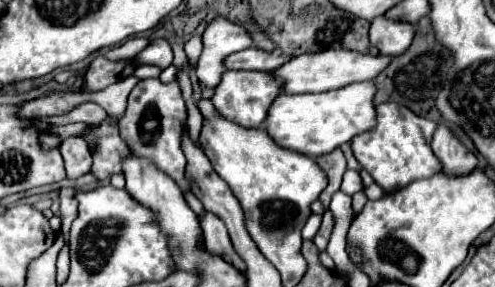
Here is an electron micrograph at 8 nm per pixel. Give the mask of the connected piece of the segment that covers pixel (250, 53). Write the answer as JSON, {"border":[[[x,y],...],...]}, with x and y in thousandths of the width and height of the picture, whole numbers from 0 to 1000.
{"border":[[[499,167],[487,181],[471,181],[463,188],[451,223],[459,244],[552,244],[560,230],[568,230],[568,216],[584,209],[584,195],[552,195],[543,181],[519,174],[519,167]]]}

